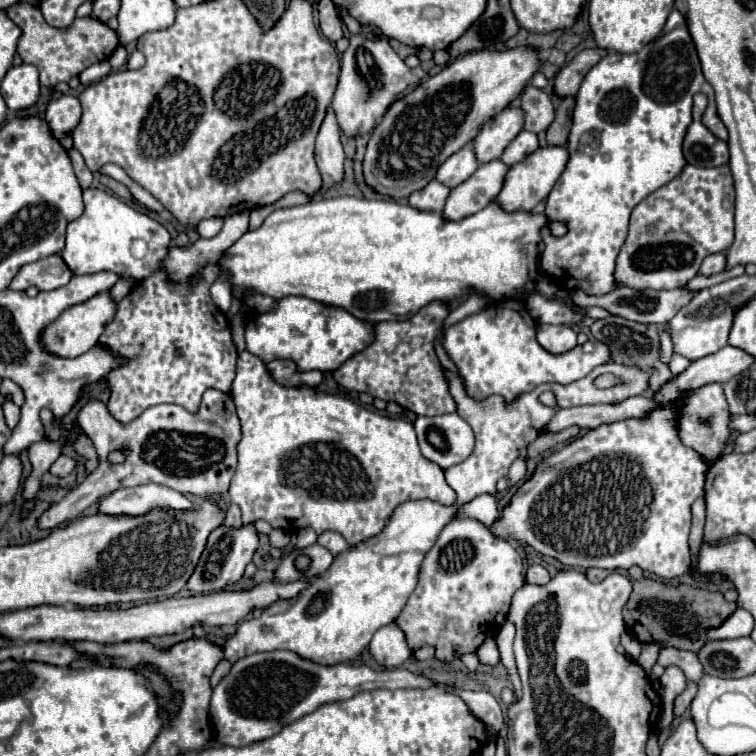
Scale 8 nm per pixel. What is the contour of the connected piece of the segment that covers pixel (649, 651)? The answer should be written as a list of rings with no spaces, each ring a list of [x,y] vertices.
[[[644,644],[642,646],[642,654],[638,658],[638,664],[644,668],[644,670],[652,670],[652,666],[656,664],[656,658],[658,658],[658,648],[656,644]]]

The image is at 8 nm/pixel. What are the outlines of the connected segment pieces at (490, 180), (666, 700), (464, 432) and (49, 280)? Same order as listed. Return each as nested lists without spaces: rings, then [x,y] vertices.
[[[500,160],[480,164],[468,180],[452,188],[444,206],[444,216],[452,220],[466,218],[468,214],[476,214],[476,210],[488,206],[488,200],[492,202],[500,194],[508,170],[510,166]]]
[[[670,666],[662,674],[660,684],[662,684],[660,698],[662,698],[662,704],[664,704],[664,710],[662,710],[662,718],[658,722],[658,728],[666,728],[674,720],[674,700],[684,690],[684,686],[686,686],[684,672],[680,668],[676,668],[676,666]]]
[[[458,414],[418,416],[414,430],[424,458],[442,470],[464,462],[474,450],[472,428]]]
[[[54,254],[54,256],[48,256],[48,258],[42,258],[38,262],[32,262],[32,264],[26,264],[18,274],[16,278],[12,280],[10,288],[12,290],[26,290],[28,286],[36,286],[38,290],[56,290],[64,284],[70,282],[74,274],[68,270],[66,262],[62,260],[60,254]]]

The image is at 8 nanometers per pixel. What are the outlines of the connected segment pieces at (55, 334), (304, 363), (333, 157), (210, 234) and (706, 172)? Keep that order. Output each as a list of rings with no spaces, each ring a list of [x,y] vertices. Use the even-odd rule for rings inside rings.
[[[100,292],[96,296],[92,296],[90,300],[70,306],[68,310],[64,310],[60,314],[58,320],[54,320],[42,334],[42,344],[48,352],[62,356],[62,358],[76,358],[84,352],[88,352],[100,338],[100,334],[104,332],[104,328],[108,326],[108,322],[112,322],[112,318],[116,316],[116,302],[110,298],[110,292]]]
[[[286,296],[276,300],[274,308],[264,314],[254,314],[246,322],[246,348],[264,364],[272,360],[292,360],[296,370],[334,372],[348,358],[368,348],[374,342],[374,324],[348,314],[344,308],[326,306],[304,296]],[[290,328],[298,328],[300,336],[292,336]]]
[[[328,106],[320,132],[316,136],[316,164],[322,172],[322,188],[326,192],[330,186],[338,184],[344,176],[344,150],[340,144],[340,126],[336,122],[334,110]]]
[[[208,218],[208,220],[202,220],[196,230],[202,238],[214,238],[222,230],[222,224],[224,224],[222,218]]]
[[[686,164],[682,172],[646,196],[630,216],[628,238],[616,258],[616,288],[674,290],[698,274],[708,254],[724,252],[734,242],[734,180],[728,166],[698,168]]]

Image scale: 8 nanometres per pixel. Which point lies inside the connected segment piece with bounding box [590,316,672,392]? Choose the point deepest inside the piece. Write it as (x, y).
(632, 343)

